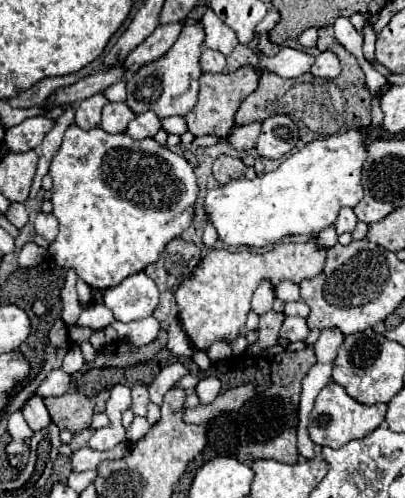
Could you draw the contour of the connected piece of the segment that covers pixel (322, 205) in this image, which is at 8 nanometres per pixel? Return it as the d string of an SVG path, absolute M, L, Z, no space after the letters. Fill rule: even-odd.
M359 130L319 138L287 156L275 172L259 174L253 180L235 178L209 190L205 194L207 220L227 246L265 248L285 236L317 234L335 222L339 208L353 208L363 198L361 166L365 158L367 152Z

